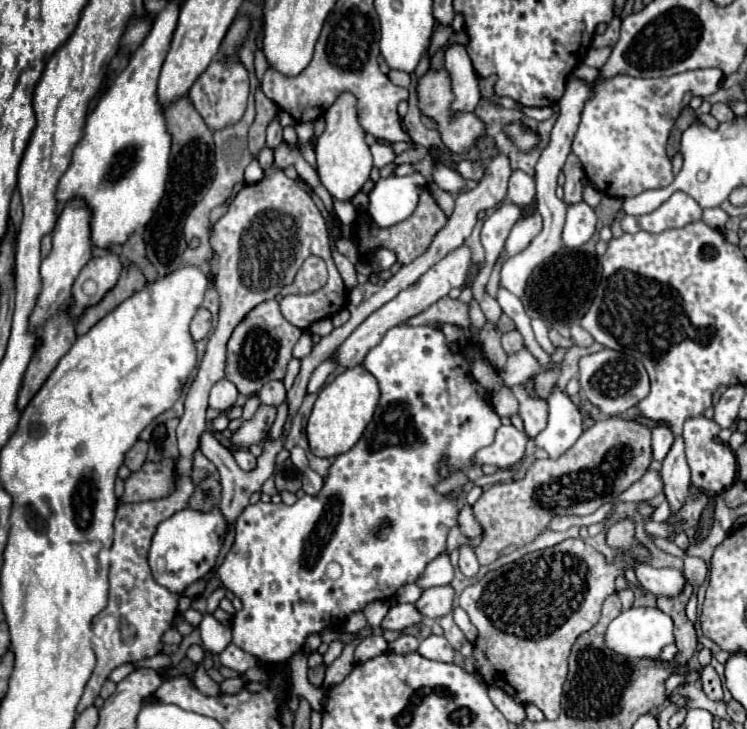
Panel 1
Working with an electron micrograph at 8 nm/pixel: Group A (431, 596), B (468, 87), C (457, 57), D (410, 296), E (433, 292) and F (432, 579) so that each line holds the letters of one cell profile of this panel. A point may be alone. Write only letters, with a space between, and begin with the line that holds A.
A
B C
D E
F

